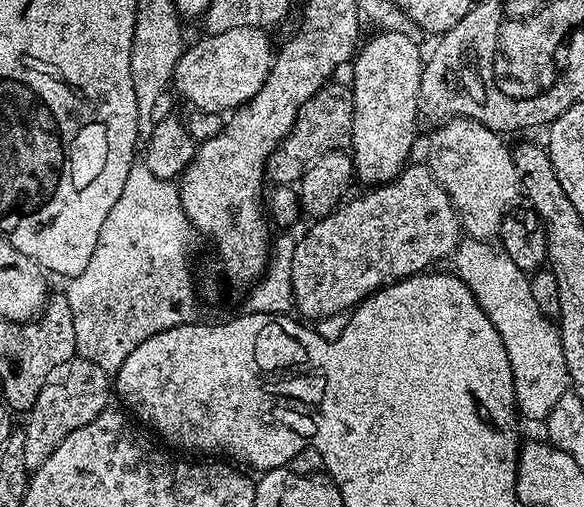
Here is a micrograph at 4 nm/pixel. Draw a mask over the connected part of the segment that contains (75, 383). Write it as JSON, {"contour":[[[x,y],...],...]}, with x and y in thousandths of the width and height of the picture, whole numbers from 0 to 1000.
{"contour":[[[125,702],[120,712],[106,714],[91,734],[84,734],[79,744],[79,755],[72,763],[72,773],[65,775],[65,789],[48,813],[45,838],[41,838],[41,874],[39,874],[39,905],[51,929],[62,927],[75,911],[91,886],[103,876],[113,860],[127,846],[139,844],[144,836],[168,819],[168,815],[183,809],[187,787],[192,785],[192,751],[187,734],[168,726],[158,712],[147,712],[137,702]]]}

